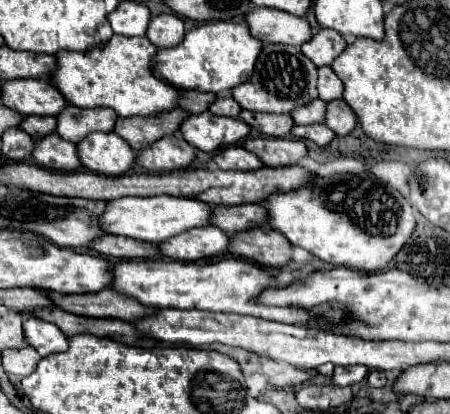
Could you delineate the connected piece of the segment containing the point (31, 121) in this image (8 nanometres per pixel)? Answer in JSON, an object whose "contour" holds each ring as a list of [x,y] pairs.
{"contour":[[[26,116],[20,126],[26,134],[30,134],[34,140],[44,138],[46,134],[56,132],[56,118],[54,116]]]}

